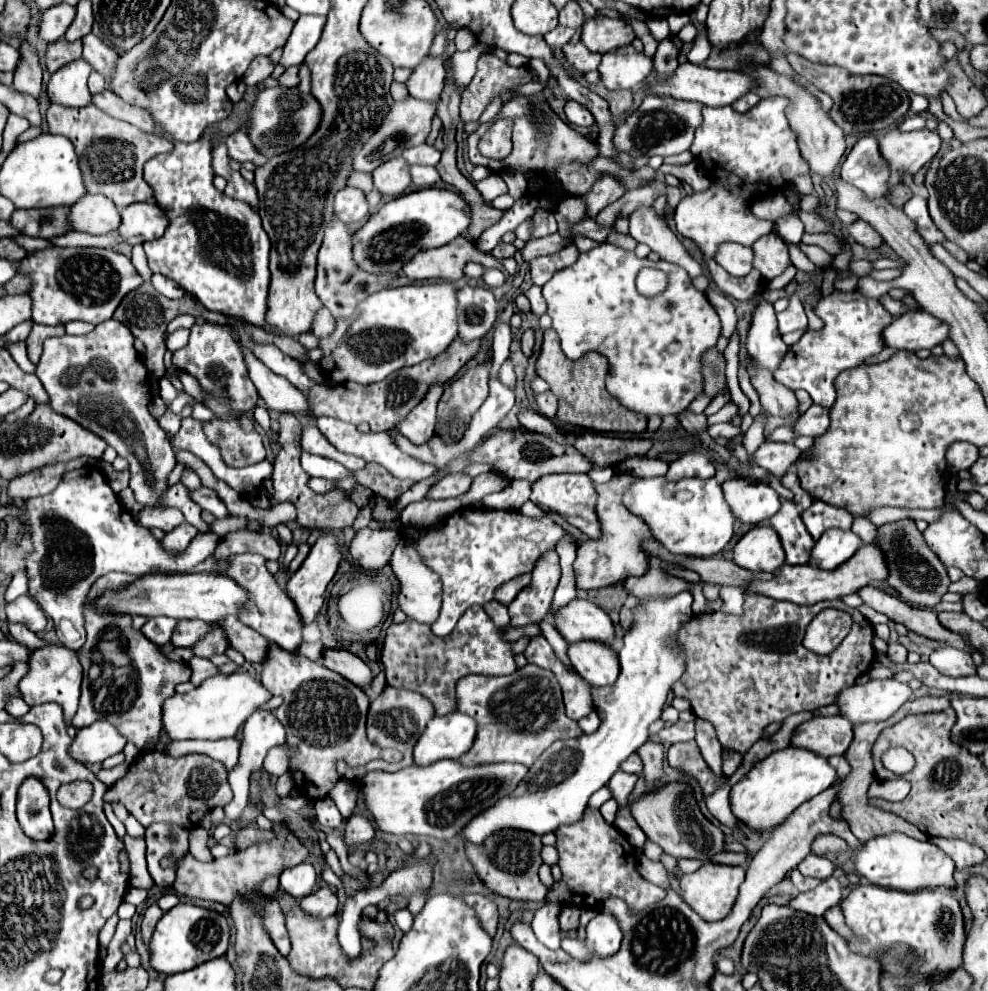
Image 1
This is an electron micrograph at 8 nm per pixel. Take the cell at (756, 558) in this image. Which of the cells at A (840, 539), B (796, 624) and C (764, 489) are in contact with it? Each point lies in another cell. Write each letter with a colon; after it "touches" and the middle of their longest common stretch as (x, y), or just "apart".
A: apart
B: apart
C: touches (757, 524)

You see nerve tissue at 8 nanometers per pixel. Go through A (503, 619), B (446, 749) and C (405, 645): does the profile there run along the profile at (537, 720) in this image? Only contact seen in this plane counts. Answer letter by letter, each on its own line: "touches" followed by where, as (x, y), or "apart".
A: apart
B: touches (475, 731)
C: touches (481, 674)

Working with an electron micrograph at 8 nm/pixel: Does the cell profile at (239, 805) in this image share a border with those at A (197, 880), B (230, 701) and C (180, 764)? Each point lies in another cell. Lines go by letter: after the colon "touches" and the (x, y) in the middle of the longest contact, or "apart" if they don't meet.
A: apart
B: touches (247, 718)
C: touches (230, 789)

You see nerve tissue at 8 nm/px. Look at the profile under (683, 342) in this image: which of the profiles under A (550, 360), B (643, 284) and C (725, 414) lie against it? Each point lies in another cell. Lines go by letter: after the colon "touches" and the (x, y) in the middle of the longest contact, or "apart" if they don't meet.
A: touches (606, 374)
B: touches (658, 292)
C: apart

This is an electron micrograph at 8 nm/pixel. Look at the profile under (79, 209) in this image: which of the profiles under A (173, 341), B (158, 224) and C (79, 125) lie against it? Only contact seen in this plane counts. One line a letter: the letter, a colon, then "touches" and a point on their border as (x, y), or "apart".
A: apart
B: touches (119, 221)
C: touches (107, 198)

